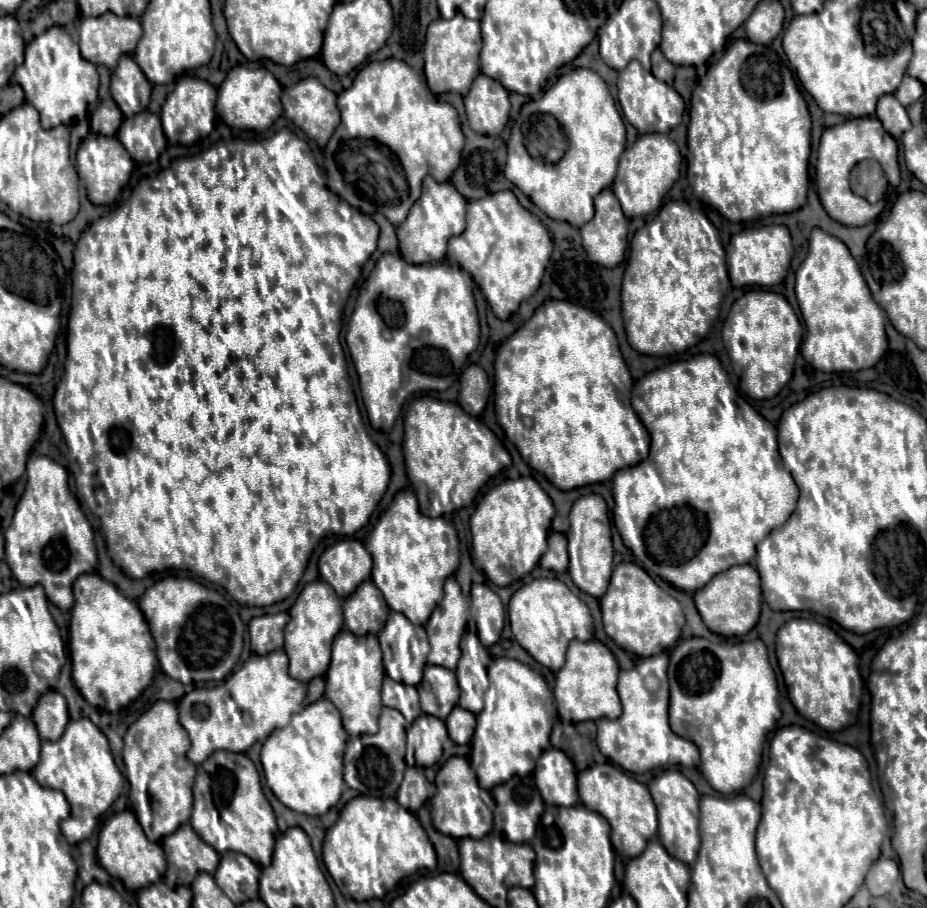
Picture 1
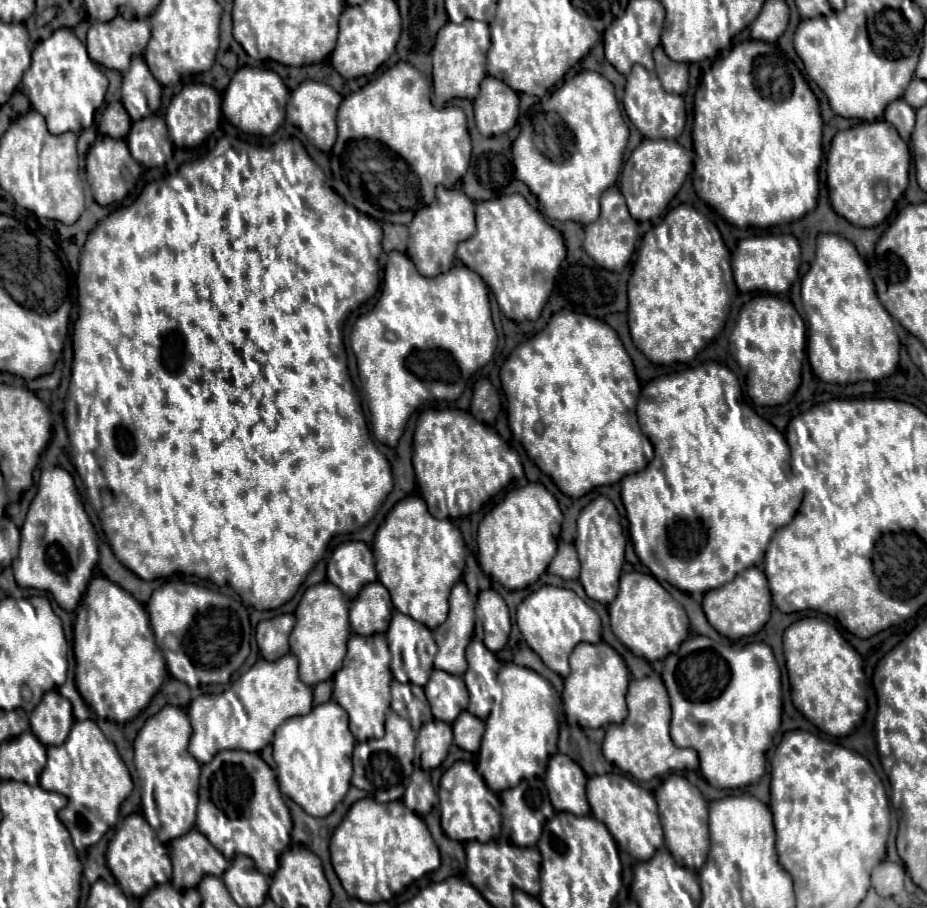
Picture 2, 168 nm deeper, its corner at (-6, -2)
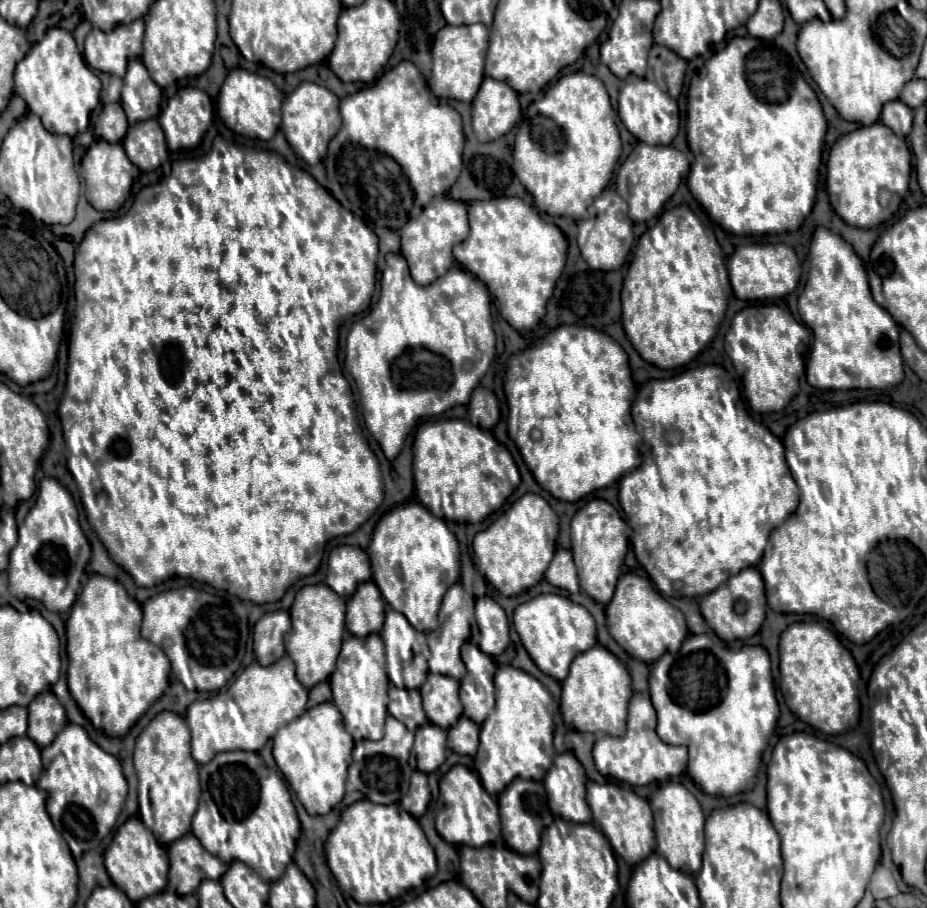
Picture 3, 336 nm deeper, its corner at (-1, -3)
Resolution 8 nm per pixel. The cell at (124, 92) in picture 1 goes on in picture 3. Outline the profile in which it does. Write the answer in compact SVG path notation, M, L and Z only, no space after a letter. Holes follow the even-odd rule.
M132 59L128 63L128 73L124 77L124 89L122 89L122 107L128 115L128 121L138 123L158 117L160 97L162 91L150 79L144 63L140 59Z

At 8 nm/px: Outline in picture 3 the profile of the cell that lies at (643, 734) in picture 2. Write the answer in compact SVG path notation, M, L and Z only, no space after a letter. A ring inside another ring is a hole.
M634 695L628 707L628 729L624 737L600 735L594 745L594 763L600 775L632 787L642 787L661 782L668 777L682 775L686 771L688 751L686 747L674 747L658 739L656 735L656 711L648 697Z

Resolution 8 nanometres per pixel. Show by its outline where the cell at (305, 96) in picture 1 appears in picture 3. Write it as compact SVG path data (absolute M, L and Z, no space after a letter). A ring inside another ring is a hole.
M310 81L300 83L294 89L294 93L287 95L284 103L282 103L280 129L288 139L290 147L294 149L294 153L302 161L306 161L308 165L316 165L326 157L328 143L338 133L340 123L342 123L342 119L340 119L340 113L338 113L338 97L330 89L326 89L318 83L310 83Z

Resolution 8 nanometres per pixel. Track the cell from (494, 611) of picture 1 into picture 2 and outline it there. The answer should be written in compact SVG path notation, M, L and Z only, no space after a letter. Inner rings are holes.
M491 588L479 592L477 606L483 614L485 646L491 652L499 652L507 644L507 638L509 638L509 632L511 632L509 608L507 608L505 600Z

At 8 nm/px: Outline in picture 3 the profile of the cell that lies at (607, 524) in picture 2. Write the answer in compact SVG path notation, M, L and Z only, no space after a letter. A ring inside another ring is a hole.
M604 499L588 501L572 519L572 555L578 569L578 577L582 579L582 591L586 591L598 603L610 603L614 595L620 577L620 567L628 551L630 533L632 533L630 525ZM580 557L582 557L582 565L580 565Z

